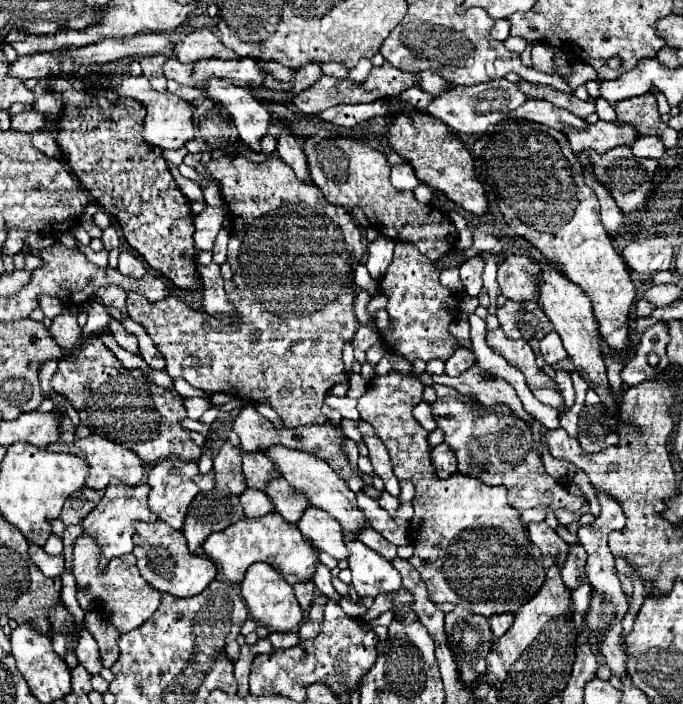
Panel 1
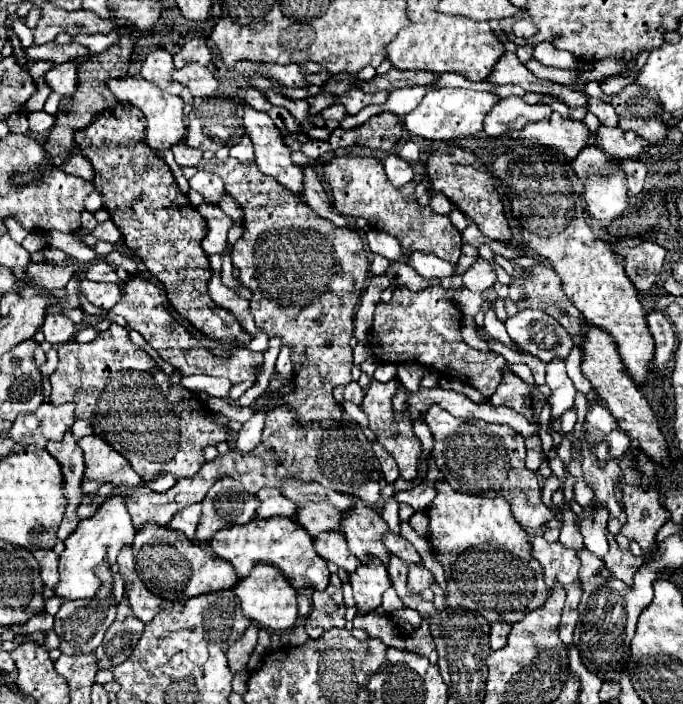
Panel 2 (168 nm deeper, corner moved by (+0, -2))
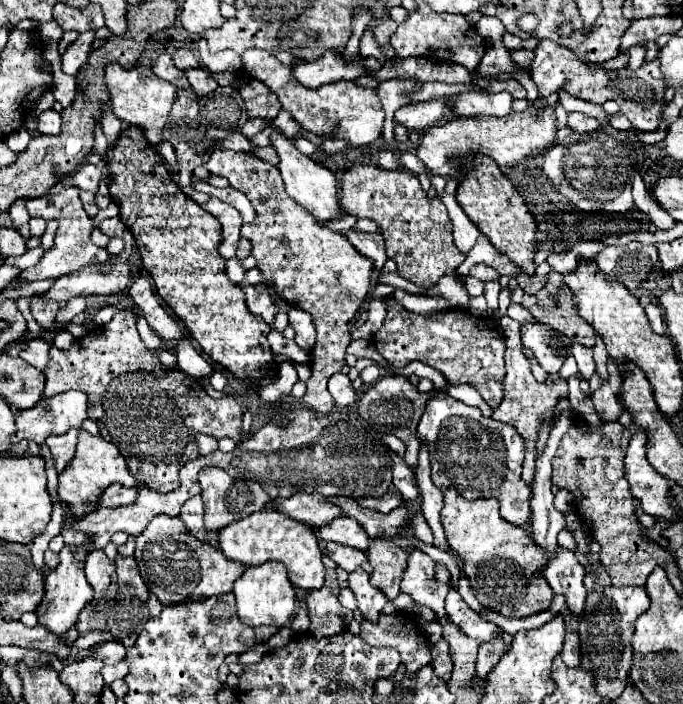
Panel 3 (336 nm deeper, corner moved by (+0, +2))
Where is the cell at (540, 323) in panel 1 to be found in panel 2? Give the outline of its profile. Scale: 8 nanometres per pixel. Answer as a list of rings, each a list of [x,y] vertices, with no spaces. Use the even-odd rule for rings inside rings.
[[[522,310],[512,318],[506,318],[506,330],[510,338],[528,354],[550,362],[554,356],[566,358],[574,348],[572,336],[566,328],[560,328],[556,320],[538,310]]]

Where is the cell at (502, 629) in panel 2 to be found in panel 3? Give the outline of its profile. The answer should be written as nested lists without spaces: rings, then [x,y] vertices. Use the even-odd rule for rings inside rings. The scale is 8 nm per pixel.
[[[494,640],[494,642],[484,642],[480,652],[478,652],[478,662],[476,662],[476,676],[480,680],[486,680],[488,672],[494,668],[496,660],[500,660],[500,656],[506,652],[506,646],[502,640]]]

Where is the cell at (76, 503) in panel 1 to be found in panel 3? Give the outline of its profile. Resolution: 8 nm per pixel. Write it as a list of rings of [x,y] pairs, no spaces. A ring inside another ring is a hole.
[[[112,484],[104,490],[102,498],[100,498],[100,506],[106,506],[106,508],[118,508],[118,506],[126,506],[126,504],[132,504],[138,496],[138,486],[134,488],[124,488],[120,484]]]

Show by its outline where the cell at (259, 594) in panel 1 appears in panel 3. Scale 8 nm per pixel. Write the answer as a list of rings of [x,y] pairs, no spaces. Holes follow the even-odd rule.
[[[266,562],[260,566],[250,566],[246,572],[236,580],[234,590],[236,598],[236,608],[238,608],[238,618],[246,626],[264,626],[264,624],[274,624],[274,626],[286,626],[294,614],[296,608],[296,594],[294,586],[286,576],[286,568],[280,562]]]

